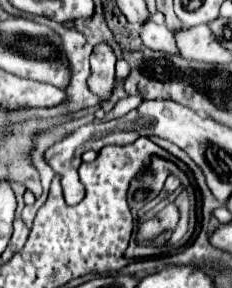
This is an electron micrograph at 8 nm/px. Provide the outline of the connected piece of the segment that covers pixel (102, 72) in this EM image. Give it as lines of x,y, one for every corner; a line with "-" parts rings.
107,44
95,46
91,54
91,74
87,78
87,86
103,102
111,98
111,92
115,86
115,62
117,58

